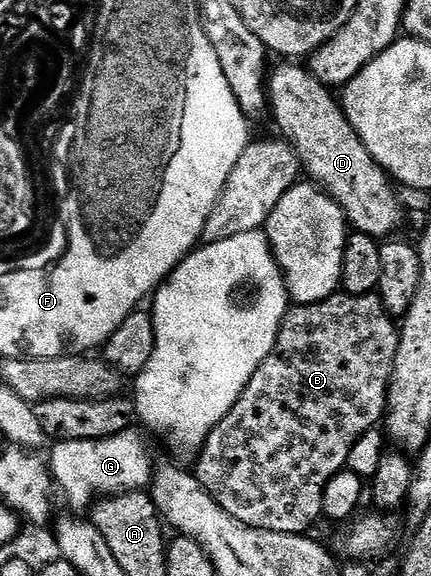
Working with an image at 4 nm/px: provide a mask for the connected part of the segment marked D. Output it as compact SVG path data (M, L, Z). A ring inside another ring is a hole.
M287 61L284 64L284 67L279 67L276 71L274 68L269 75L269 111L272 116L275 114L276 125L284 131L280 132L286 136L291 146L298 152L302 170L306 174L308 171L312 175L308 176L328 195L337 200L343 212L347 214L348 224L355 231L376 237L394 236L398 232L395 230L398 229L399 222L405 216L405 210L399 203L396 188L387 172L371 156L369 149L365 149L361 137L347 120L347 114L343 112L340 100L336 96L335 99L331 96L334 95L332 88L317 81L317 77L311 74L306 66L295 61Z

